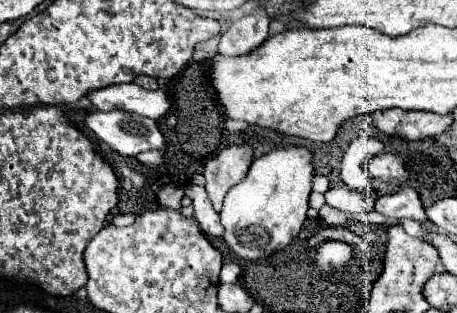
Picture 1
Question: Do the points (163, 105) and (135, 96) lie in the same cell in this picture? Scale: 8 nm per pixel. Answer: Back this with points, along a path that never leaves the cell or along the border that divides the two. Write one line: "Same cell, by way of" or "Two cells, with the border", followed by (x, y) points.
Same cell, by way of (137, 95)

